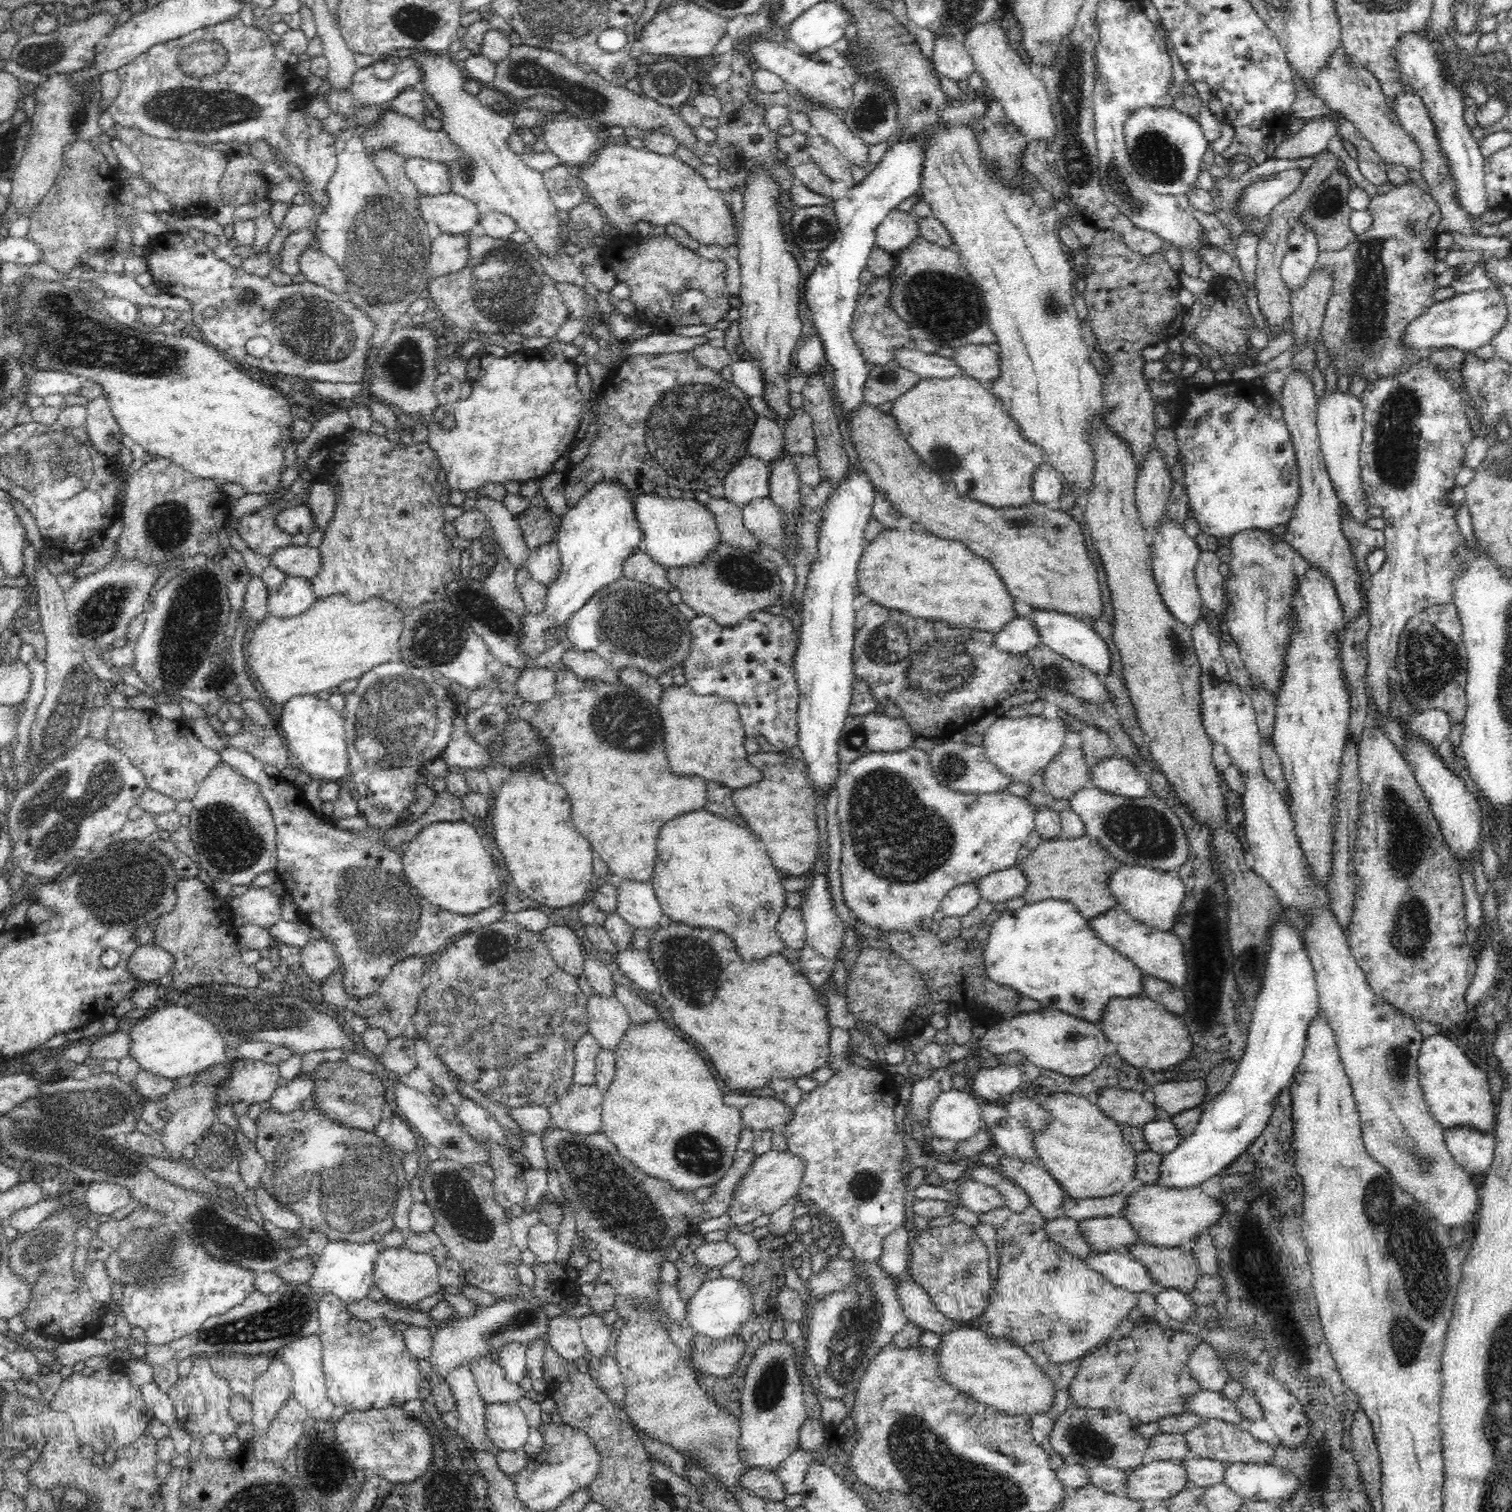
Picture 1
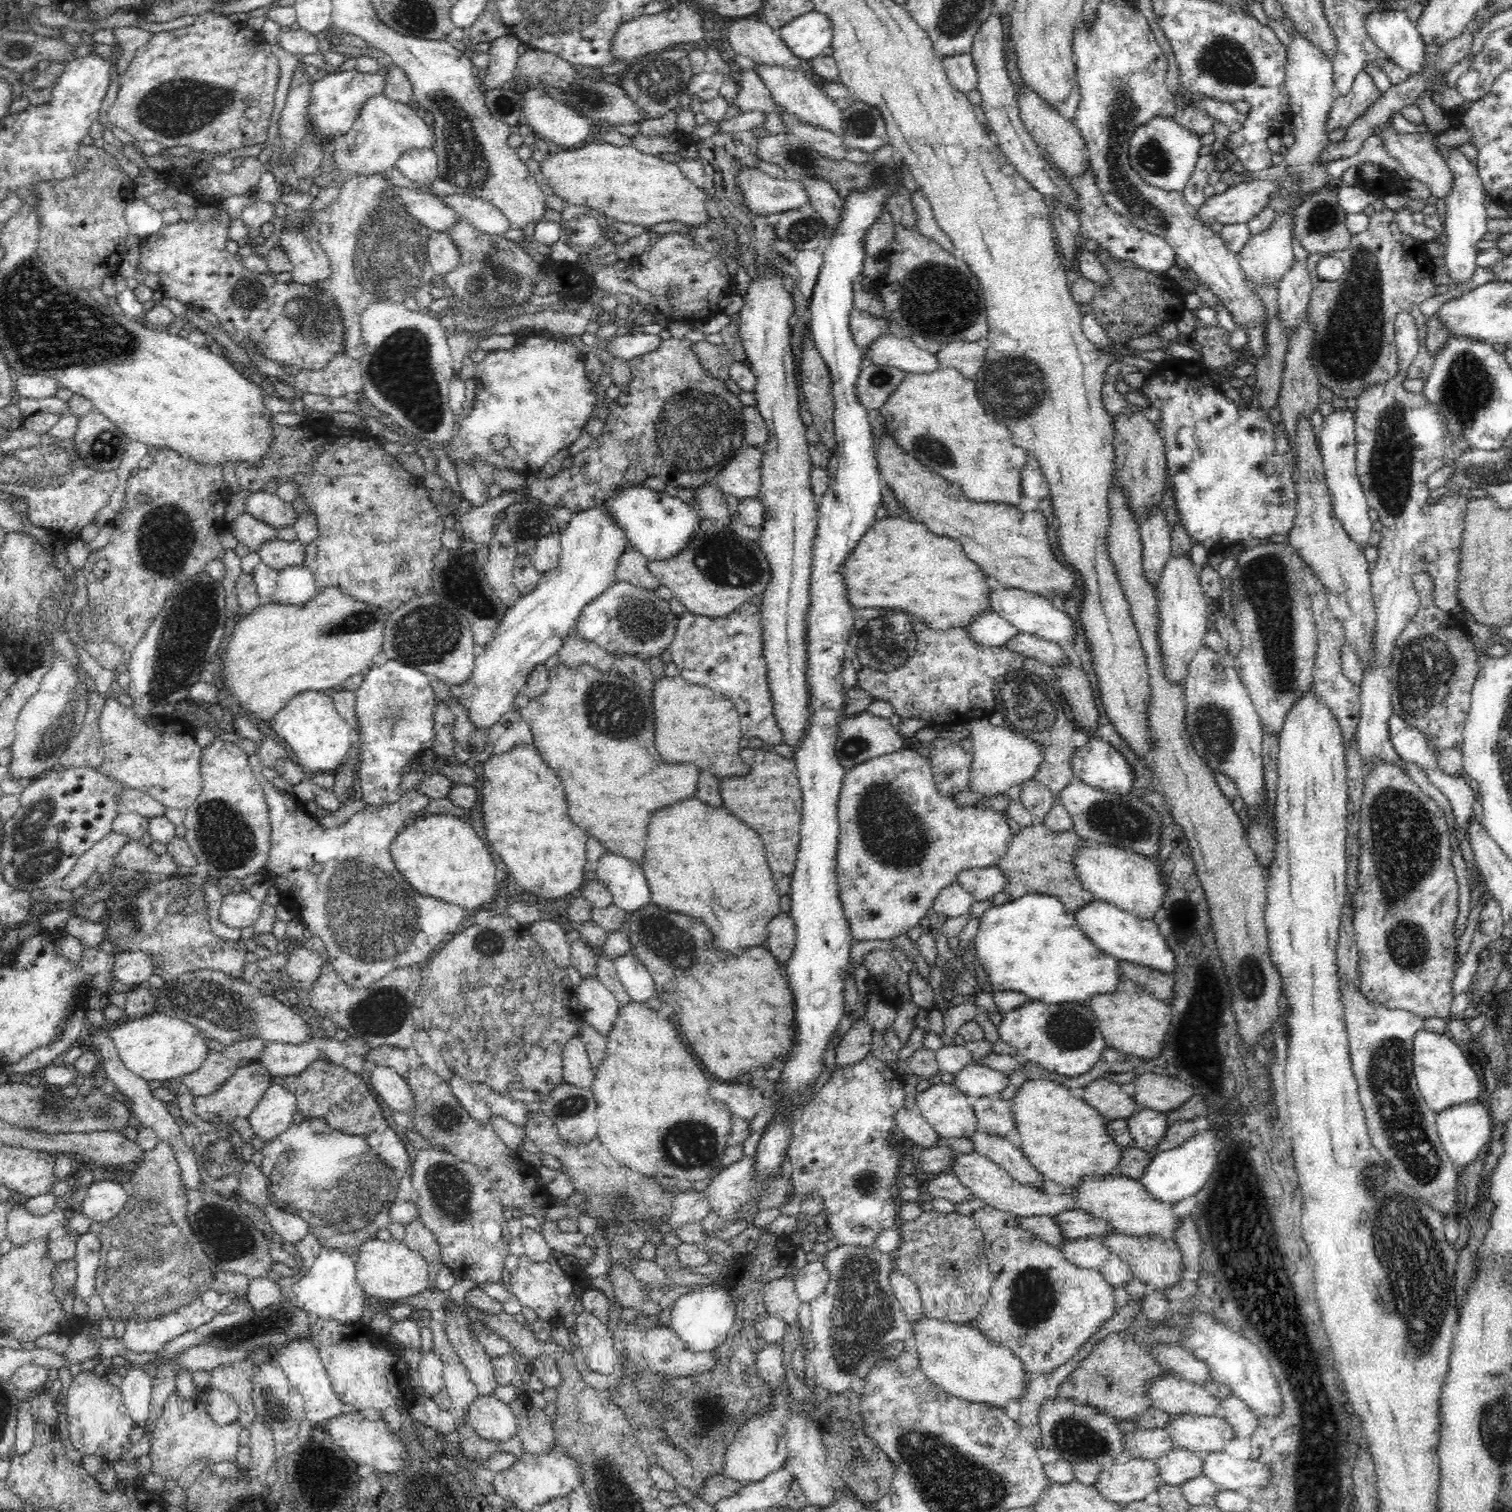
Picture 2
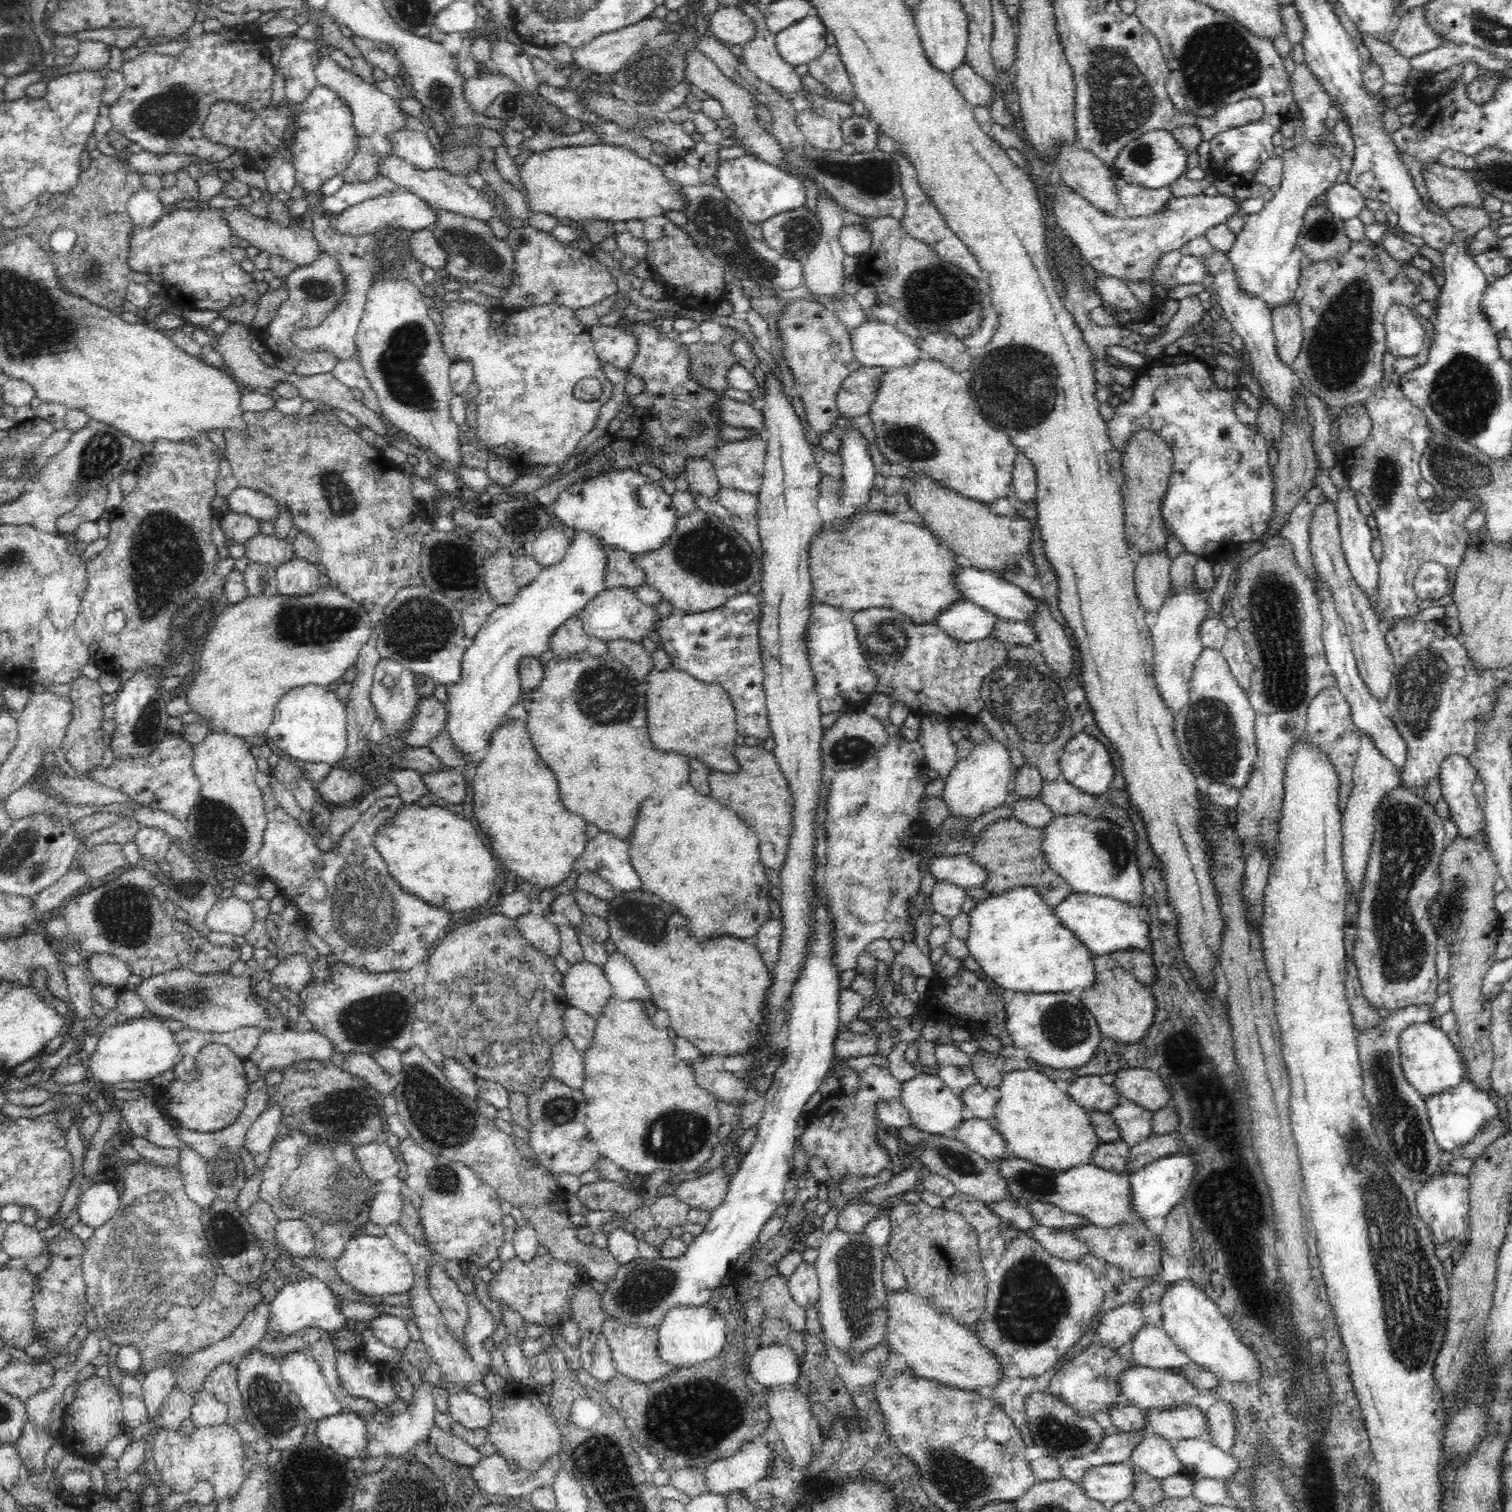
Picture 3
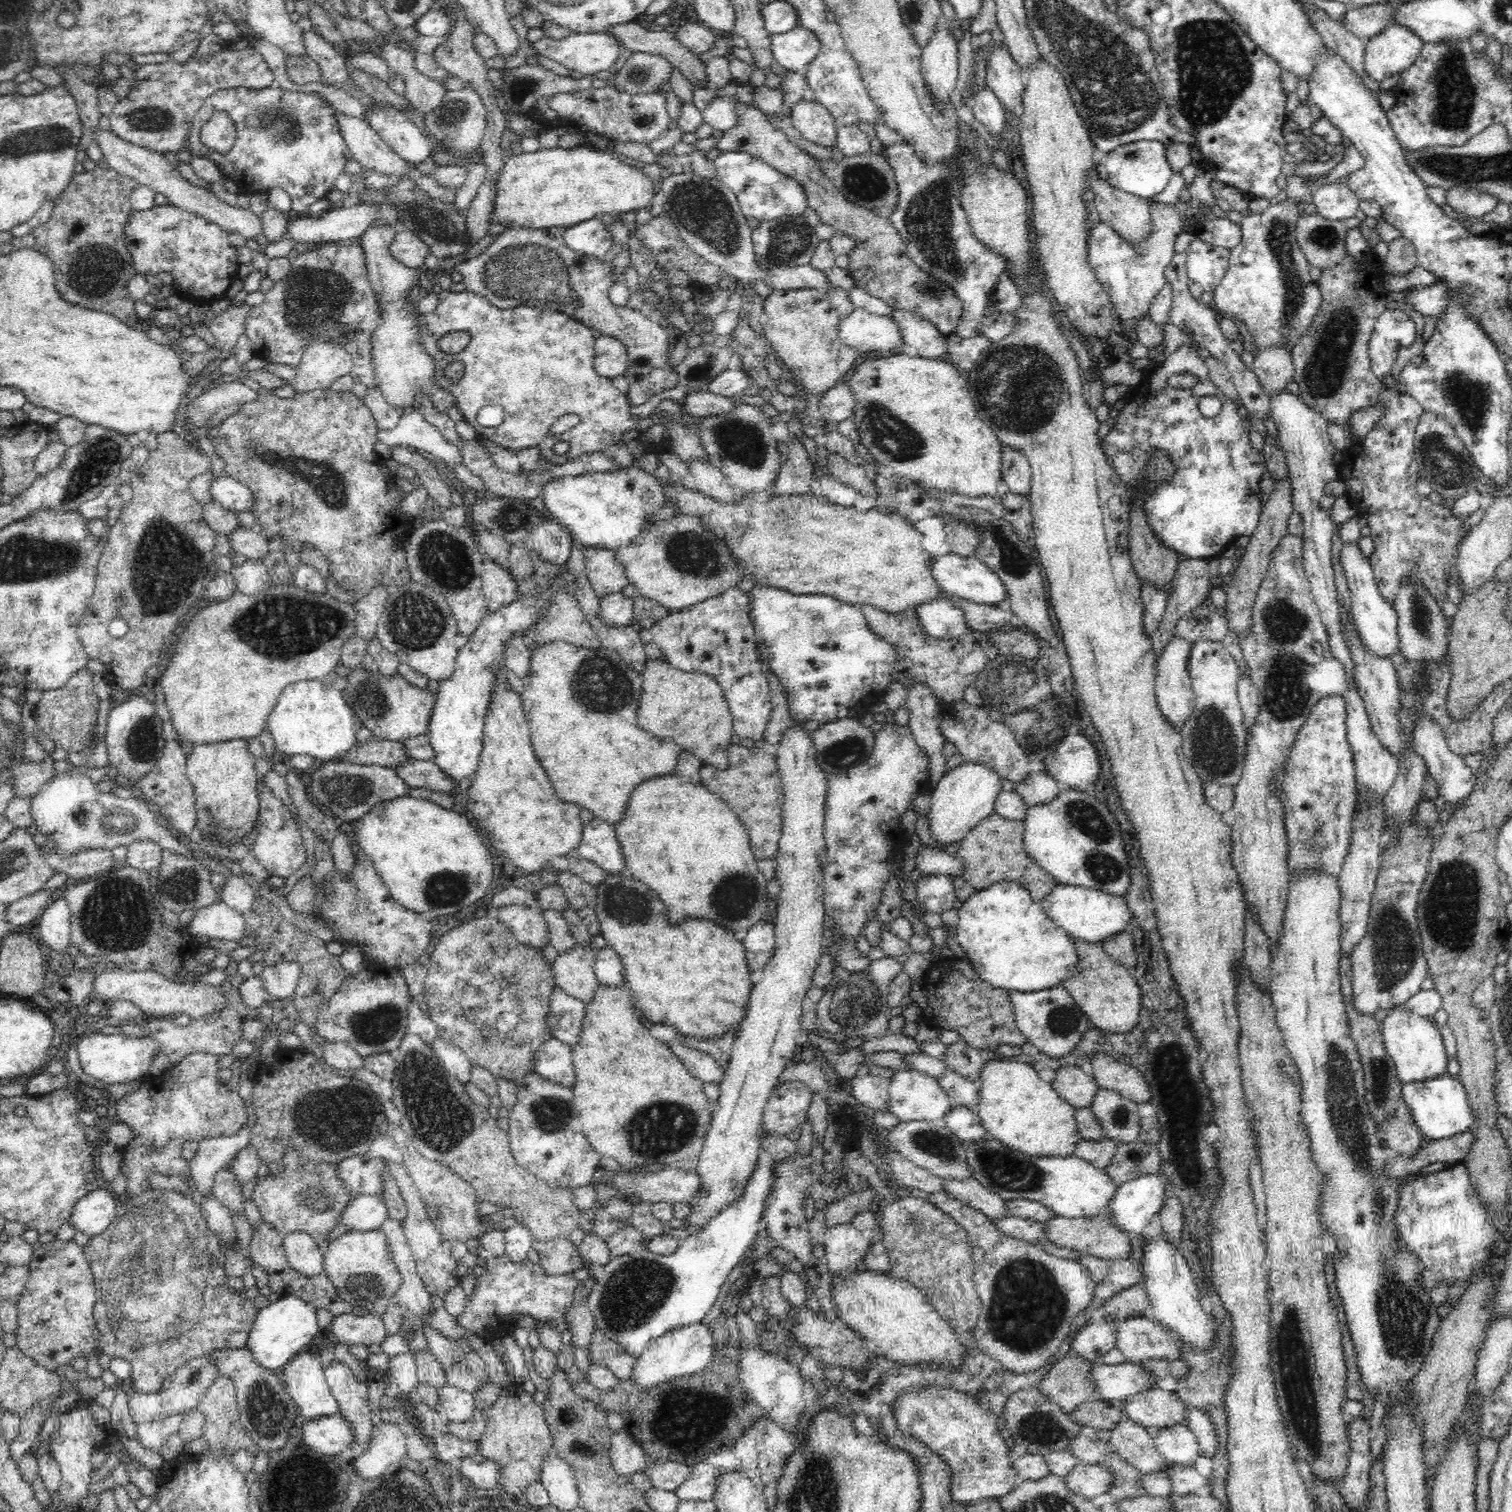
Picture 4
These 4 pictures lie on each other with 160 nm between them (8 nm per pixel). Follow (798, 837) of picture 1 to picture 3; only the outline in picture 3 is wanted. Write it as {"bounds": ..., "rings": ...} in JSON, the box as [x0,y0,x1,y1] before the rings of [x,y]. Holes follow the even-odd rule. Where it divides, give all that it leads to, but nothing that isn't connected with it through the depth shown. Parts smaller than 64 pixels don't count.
{"bounds":[708,746,794,870],"rings":[[[738,746],[734,750],[736,762],[739,763],[739,769],[735,773],[726,773],[725,771],[711,771],[708,775],[710,796],[716,799],[721,805],[732,809],[740,820],[751,826],[759,838],[759,855],[763,865],[769,870],[779,870],[786,861],[791,830],[794,828],[794,793],[792,793],[790,783],[787,781],[780,765],[773,752],[768,752],[758,746]]]}

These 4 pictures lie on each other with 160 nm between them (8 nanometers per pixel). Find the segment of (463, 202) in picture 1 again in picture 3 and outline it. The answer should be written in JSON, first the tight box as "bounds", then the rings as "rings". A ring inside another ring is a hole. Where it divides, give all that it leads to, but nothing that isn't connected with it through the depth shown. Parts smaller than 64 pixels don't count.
{"bounds":[329,188,435,235],"rings":[[[394,188],[392,192],[378,194],[374,198],[369,198],[350,206],[341,213],[329,215],[332,225],[346,235],[356,235],[360,233],[370,233],[376,231],[377,227],[390,225],[402,226],[404,230],[426,229],[435,221],[435,212],[430,204],[420,197],[412,194],[406,188]]]}

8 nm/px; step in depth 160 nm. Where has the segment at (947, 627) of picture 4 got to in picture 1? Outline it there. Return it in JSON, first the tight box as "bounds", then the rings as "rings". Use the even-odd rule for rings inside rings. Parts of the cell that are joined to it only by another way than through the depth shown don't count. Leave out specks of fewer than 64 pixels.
{"bounds":[995,602,1041,653],"rings":[[[1015,602],[1014,609],[1020,617],[1007,622],[1002,632],[995,634],[995,645],[1002,651],[1010,653],[1025,653],[1036,645],[1041,645],[1039,634],[1027,618],[1030,614],[1030,605],[1022,602]]]}

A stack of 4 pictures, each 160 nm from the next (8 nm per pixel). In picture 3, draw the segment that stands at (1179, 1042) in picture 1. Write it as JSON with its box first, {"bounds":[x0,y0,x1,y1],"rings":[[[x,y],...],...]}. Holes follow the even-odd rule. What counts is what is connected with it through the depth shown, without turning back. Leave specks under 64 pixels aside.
{"bounds":[1078,955,1158,1044],"rings":[[[1096,955],[1095,968],[1098,981],[1091,989],[1079,992],[1078,997],[1094,1016],[1101,1036],[1124,1044],[1132,1044],[1140,1040],[1146,1034],[1146,1030],[1154,1024],[1158,1012],[1152,992],[1130,972],[1121,968],[1109,955]]]}

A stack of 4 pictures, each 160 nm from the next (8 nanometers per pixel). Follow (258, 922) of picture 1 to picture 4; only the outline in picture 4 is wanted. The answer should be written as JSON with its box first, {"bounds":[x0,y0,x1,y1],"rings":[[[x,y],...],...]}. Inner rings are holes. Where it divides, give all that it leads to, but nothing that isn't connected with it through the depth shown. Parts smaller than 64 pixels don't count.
{"bounds":[185,901,244,942],"rings":[[[219,901],[194,912],[192,921],[185,928],[193,937],[208,936],[238,942],[244,936],[244,924],[242,914]]]}

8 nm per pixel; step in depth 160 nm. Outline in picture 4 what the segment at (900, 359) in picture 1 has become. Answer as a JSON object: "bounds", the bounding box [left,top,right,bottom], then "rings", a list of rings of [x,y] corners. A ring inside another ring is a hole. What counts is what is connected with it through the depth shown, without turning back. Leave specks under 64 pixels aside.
{"bounds":[839,308,903,357],"rings":[[[855,308],[847,317],[841,317],[839,337],[863,357],[884,357],[903,347],[901,332],[891,317],[878,316],[863,308]]]}

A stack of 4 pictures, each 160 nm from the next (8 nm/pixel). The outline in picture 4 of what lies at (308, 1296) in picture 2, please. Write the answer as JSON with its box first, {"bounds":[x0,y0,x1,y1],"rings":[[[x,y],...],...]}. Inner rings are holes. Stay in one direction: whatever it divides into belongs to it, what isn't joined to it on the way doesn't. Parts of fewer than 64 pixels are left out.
{"bounds":[245,1294,323,1370],"rings":[[[286,1294],[268,1306],[261,1308],[251,1326],[245,1347],[262,1368],[281,1370],[300,1351],[309,1349],[323,1330],[318,1321],[319,1308],[300,1295]]]}

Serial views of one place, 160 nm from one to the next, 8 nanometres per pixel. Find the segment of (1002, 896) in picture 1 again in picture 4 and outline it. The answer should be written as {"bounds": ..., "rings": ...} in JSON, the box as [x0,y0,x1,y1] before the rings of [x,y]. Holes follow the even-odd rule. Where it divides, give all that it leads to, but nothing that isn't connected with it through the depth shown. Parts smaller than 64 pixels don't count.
{"bounds":[915,845,963,879],"rings":[[[920,845],[915,856],[917,869],[926,876],[944,874],[952,879],[961,876],[963,862],[954,854],[949,855],[946,850],[939,847]]]}

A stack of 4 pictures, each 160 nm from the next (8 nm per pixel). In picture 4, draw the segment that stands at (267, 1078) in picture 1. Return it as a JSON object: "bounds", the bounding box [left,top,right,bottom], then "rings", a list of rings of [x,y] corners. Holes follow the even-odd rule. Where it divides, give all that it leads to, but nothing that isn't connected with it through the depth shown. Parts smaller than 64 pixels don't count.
{"bounds":[108,1052,248,1196],"rings":[[[192,1052],[187,1054],[177,1065],[173,1065],[160,1076],[145,1076],[140,1088],[122,1100],[108,1098],[116,1107],[116,1114],[120,1123],[127,1124],[132,1129],[133,1139],[121,1148],[121,1173],[126,1175],[127,1184],[124,1196],[135,1195],[138,1191],[150,1188],[148,1174],[160,1172],[166,1176],[180,1176],[191,1174],[188,1161],[181,1156],[180,1148],[184,1142],[202,1142],[210,1136],[232,1136],[236,1134],[248,1121],[245,1103],[239,1096],[239,1082],[242,1076],[243,1059],[231,1054],[216,1056],[209,1052]],[[221,1068],[232,1070],[233,1080],[229,1084],[219,1084],[216,1073]]]}

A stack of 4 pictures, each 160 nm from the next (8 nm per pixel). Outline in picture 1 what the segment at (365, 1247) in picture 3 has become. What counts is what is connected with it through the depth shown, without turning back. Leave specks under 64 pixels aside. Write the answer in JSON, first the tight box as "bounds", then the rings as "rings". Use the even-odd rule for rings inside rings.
{"bounds":[372,1246,441,1306],"rings":[[[406,1246],[389,1247],[380,1252],[375,1262],[372,1280],[373,1285],[383,1292],[384,1298],[411,1306],[441,1290],[438,1270],[440,1268],[431,1254],[417,1253]]]}

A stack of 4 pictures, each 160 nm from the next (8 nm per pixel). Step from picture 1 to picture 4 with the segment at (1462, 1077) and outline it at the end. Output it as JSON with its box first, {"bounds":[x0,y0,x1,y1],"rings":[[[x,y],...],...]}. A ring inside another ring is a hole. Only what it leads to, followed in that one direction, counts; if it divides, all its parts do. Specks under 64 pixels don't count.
{"bounds":[1381,1005,1447,1085],"rings":[[[1402,1005],[1396,1006],[1388,1012],[1382,1023],[1381,1033],[1386,1052],[1393,1058],[1397,1076],[1403,1085],[1435,1081],[1447,1072],[1447,1049],[1440,1029],[1431,1018],[1418,1017]]]}

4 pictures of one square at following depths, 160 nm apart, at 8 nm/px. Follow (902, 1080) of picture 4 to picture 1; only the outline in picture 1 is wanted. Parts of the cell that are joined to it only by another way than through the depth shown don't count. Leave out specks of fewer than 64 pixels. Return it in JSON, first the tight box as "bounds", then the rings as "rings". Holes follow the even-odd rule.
{"bounds":[928,1090,982,1142],"rings":[[[969,1090],[943,1092],[930,1105],[928,1132],[934,1137],[960,1142],[972,1138],[982,1127],[981,1108]]]}

